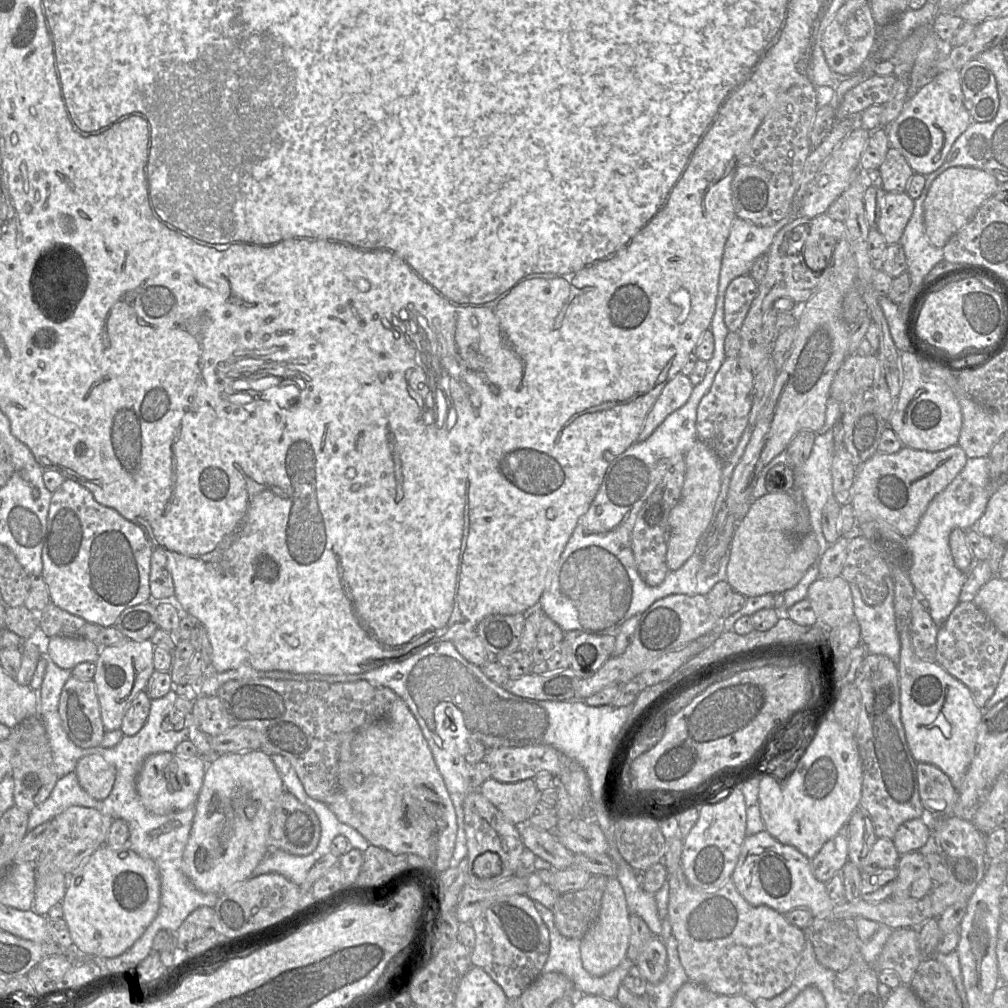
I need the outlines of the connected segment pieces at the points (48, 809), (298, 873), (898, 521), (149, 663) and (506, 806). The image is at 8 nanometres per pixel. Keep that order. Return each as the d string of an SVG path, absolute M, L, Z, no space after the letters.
M74 772L69 773L58 778L49 798L28 813L28 832L43 823L51 821L55 816L71 806L96 810L99 801L83 790Z
M268 848L254 869L252 876L277 873L297 886L300 886L315 862L316 859L311 854L307 856L297 856L279 849Z
M958 445L939 452L903 446L893 454L876 453L857 467L851 488L851 505L857 526L869 522L886 524L903 537L910 537L930 502L962 471L967 459L967 455Z
M125 640L120 644L101 647L92 681L100 704L101 718L106 731L120 730L124 714L133 699L145 690L155 671L153 654L155 646L151 640Z
M533 778L513 783L487 779L478 791L489 800L513 824L529 823L531 808L540 801L541 791Z

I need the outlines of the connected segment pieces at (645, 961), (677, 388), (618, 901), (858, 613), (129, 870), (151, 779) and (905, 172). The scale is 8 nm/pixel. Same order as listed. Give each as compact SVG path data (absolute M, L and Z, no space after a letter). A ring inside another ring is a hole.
M654 936L646 943L636 966L648 983L656 985L663 980L667 971L667 949L659 937Z
M682 373L670 379L653 403L652 410L643 419L642 430L636 443L650 437L671 413L684 406L691 396L693 387L689 377Z
M607 877L600 911L594 924L580 940L580 955L585 970L593 976L604 976L626 958L631 927L625 893L615 877Z
M850 584L854 618L860 625L861 644L867 652L881 654L897 664L901 643L896 627L894 611L894 591L878 606L868 605L855 584Z
M104 845L96 850L85 862L66 875L67 889L61 905L74 948L82 956L114 958L128 949L142 936L156 917L160 903L160 877L157 866L123 845Z
M162 752L145 759L136 779L138 796L152 813L166 814L194 806L203 784L205 761L199 756L180 758L175 753Z
M893 147L889 148L879 170L883 181L882 189L886 192L906 192L907 183L914 175L906 159Z

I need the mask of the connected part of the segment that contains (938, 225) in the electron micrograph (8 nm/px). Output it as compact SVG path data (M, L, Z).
M950 167L933 180L923 202L923 222L930 242L942 249L955 233L972 220L978 209L997 193L999 184L991 174L972 167Z

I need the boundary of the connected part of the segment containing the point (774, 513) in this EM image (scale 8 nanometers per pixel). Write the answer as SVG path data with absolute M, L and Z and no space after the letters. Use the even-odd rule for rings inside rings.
M767 493L764 496L754 499L747 514L738 522L736 527L726 567L726 582L728 582L736 592L746 597L756 597L765 594L782 594L783 592L795 587L808 569L817 563L819 558L818 542L810 530L809 522L810 519L808 512L802 506L798 506L793 496L788 493Z

